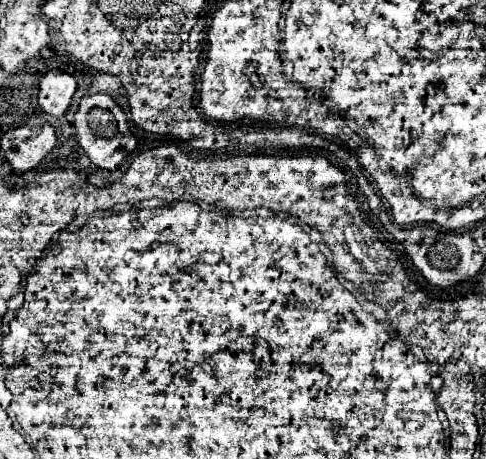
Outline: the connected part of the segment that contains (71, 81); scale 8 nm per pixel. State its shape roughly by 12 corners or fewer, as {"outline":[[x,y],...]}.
{"outline":[[57,68],[43,74],[39,106],[65,116],[77,82]]}

